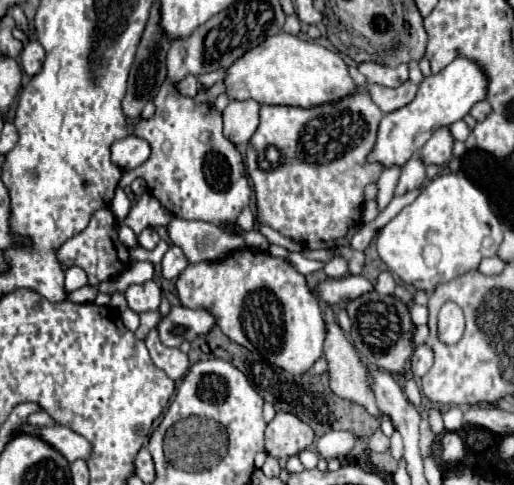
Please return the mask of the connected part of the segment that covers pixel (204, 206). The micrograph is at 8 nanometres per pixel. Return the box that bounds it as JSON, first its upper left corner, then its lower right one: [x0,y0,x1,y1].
[120,82,252,226]

